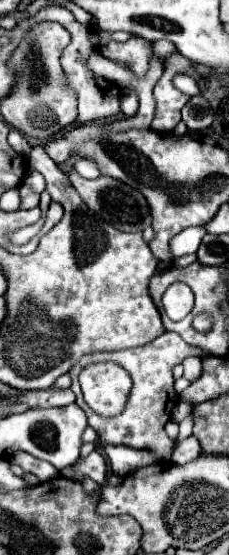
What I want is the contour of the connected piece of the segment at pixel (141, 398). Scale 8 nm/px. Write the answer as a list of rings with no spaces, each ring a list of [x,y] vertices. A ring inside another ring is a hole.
[[[164,333],[158,339],[154,339],[148,345],[142,345],[138,349],[122,349],[122,351],[106,351],[106,353],[90,353],[84,355],[82,359],[78,359],[78,363],[74,363],[74,367],[70,369],[70,377],[72,377],[72,391],[76,393],[76,405],[80,409],[84,409],[86,417],[88,417],[88,425],[92,429],[96,429],[98,437],[106,443],[120,443],[120,445],[128,445],[134,449],[148,449],[154,455],[158,455],[160,461],[170,461],[172,449],[174,449],[174,439],[170,439],[164,431],[164,425],[171,419],[173,407],[177,404],[179,398],[174,389],[173,368],[174,365],[182,363],[186,357],[200,357],[206,359],[210,357],[210,351],[202,351],[200,347],[188,347],[188,343],[176,335],[176,333]],[[96,361],[116,361],[121,367],[126,369],[134,381],[132,389],[130,389],[130,399],[122,411],[122,415],[116,415],[114,419],[102,419],[102,415],[94,413],[80,391],[80,383],[78,383],[78,373],[82,371],[82,367],[96,363]]]

